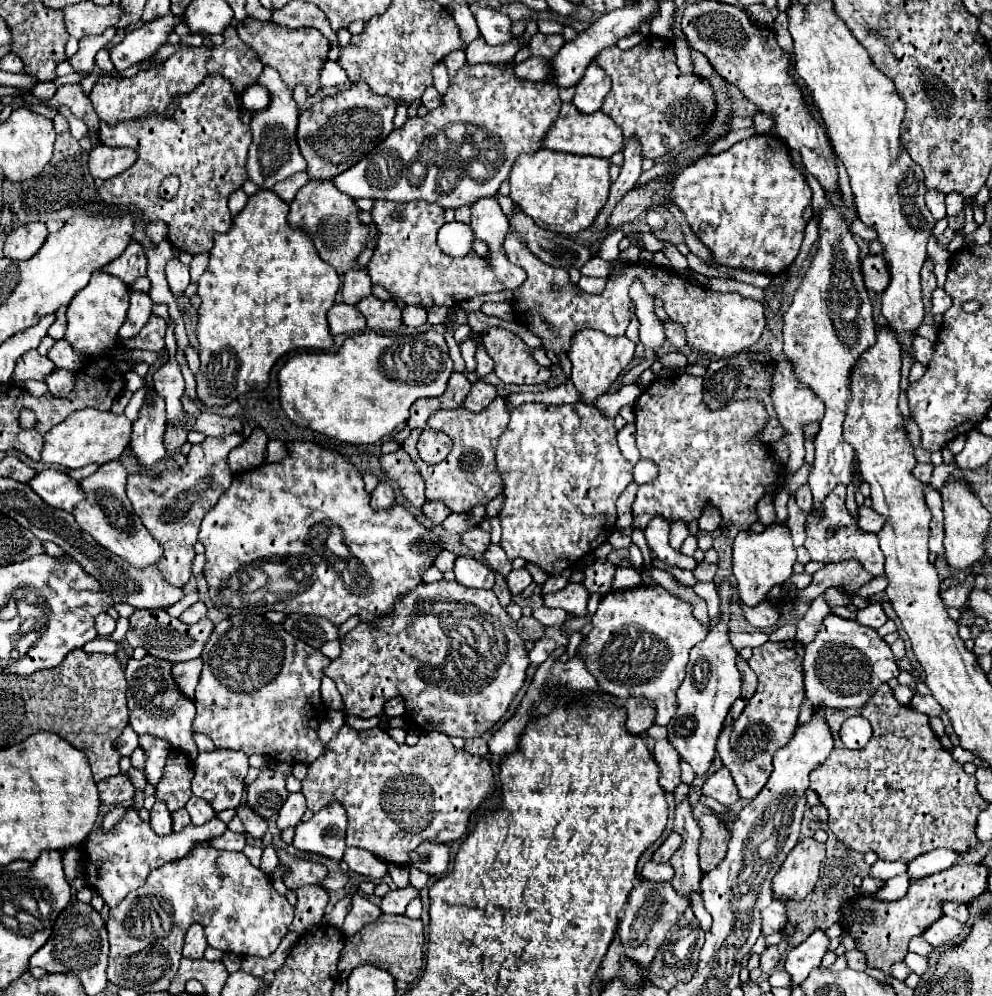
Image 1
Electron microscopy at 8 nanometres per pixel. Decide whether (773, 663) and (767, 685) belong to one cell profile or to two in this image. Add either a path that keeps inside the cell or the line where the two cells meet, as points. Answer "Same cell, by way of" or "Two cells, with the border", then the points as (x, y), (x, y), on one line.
Same cell, by way of (771, 673)

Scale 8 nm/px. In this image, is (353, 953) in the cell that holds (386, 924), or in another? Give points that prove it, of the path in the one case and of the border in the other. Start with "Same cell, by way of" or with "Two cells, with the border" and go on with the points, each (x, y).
Same cell, by way of (373, 943)

